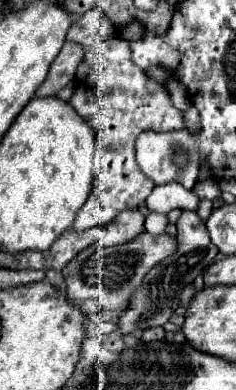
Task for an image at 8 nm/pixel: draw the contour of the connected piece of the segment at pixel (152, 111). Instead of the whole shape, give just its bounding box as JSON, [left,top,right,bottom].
[70,39,184,231]

